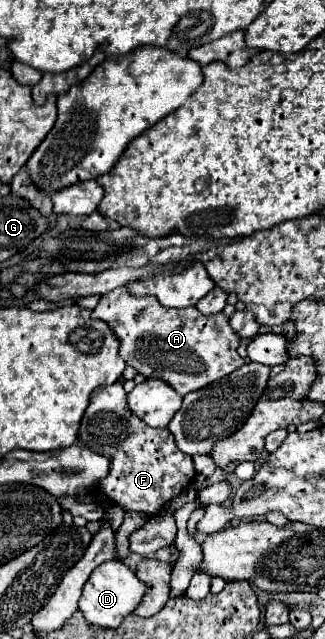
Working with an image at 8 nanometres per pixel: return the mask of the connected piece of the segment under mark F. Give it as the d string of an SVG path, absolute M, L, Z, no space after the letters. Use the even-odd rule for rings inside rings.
M120 381L92 391L78 439L94 453L110 459L110 471L104 479L96 481L94 493L106 497L112 505L122 507L124 511L156 515L170 499L180 495L196 475L192 457L178 449L168 429L148 427L130 411Z

